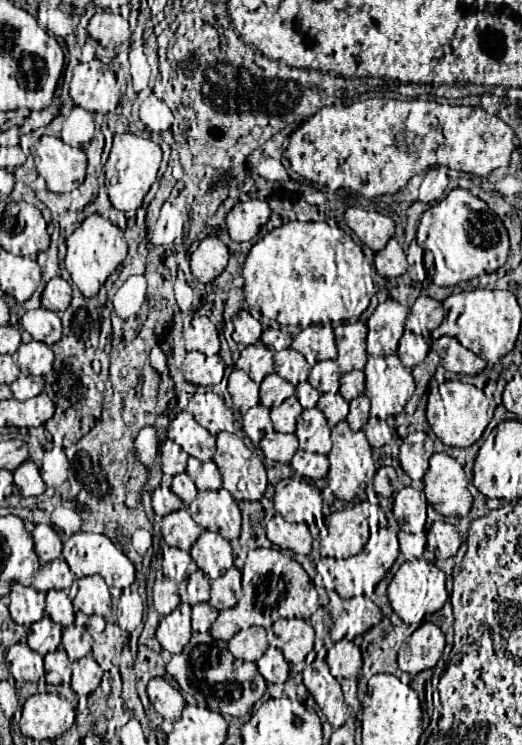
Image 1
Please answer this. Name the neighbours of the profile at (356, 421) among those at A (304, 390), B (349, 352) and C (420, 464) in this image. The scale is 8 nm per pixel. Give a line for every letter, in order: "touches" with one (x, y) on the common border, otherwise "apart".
A: apart
B: apart
C: apart

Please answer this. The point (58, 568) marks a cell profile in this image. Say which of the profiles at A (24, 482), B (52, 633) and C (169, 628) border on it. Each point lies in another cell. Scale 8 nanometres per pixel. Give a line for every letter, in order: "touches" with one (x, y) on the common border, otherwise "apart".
A: apart
B: apart
C: apart

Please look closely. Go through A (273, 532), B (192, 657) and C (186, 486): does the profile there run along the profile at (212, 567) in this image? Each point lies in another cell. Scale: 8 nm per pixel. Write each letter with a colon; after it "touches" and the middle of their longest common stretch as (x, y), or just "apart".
A: apart
B: apart
C: apart

